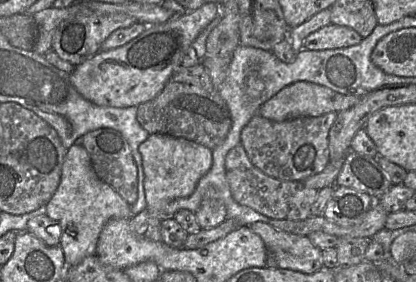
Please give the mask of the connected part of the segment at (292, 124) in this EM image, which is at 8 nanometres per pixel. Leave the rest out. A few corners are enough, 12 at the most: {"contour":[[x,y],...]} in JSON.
{"contour":[[338,112],[254,115],[240,143],[266,175],[303,181],[330,161]]}

